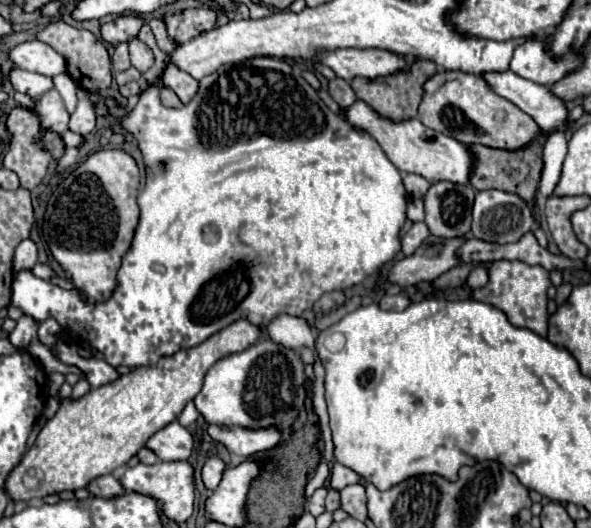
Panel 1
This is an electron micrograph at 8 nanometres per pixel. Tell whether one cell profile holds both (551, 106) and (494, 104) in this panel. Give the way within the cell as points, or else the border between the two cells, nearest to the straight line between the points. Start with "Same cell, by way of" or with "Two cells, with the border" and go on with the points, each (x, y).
Two cells, with the border (479, 76), (484, 79), (494, 93), (511, 101), (524, 113), (530, 115), (541, 129), (541, 132)

